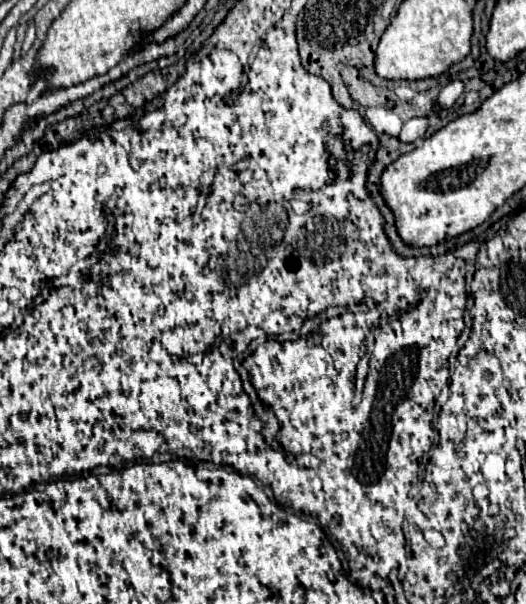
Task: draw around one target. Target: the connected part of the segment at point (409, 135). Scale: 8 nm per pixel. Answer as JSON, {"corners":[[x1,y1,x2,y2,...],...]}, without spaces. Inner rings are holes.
{"corners":[[411,118,411,120,407,120,407,122,403,124,403,130,401,130,399,138,401,138,403,142,417,142,417,140,423,138,425,132,427,132,427,130,415,130,415,118]]}

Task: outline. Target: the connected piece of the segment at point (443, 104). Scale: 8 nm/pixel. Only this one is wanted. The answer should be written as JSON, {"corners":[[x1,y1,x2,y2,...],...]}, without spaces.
{"corners":[[449,82,445,88,441,88,439,98,437,98,439,112,451,108,455,104,455,100,461,96,461,92,463,92,463,82]]}

